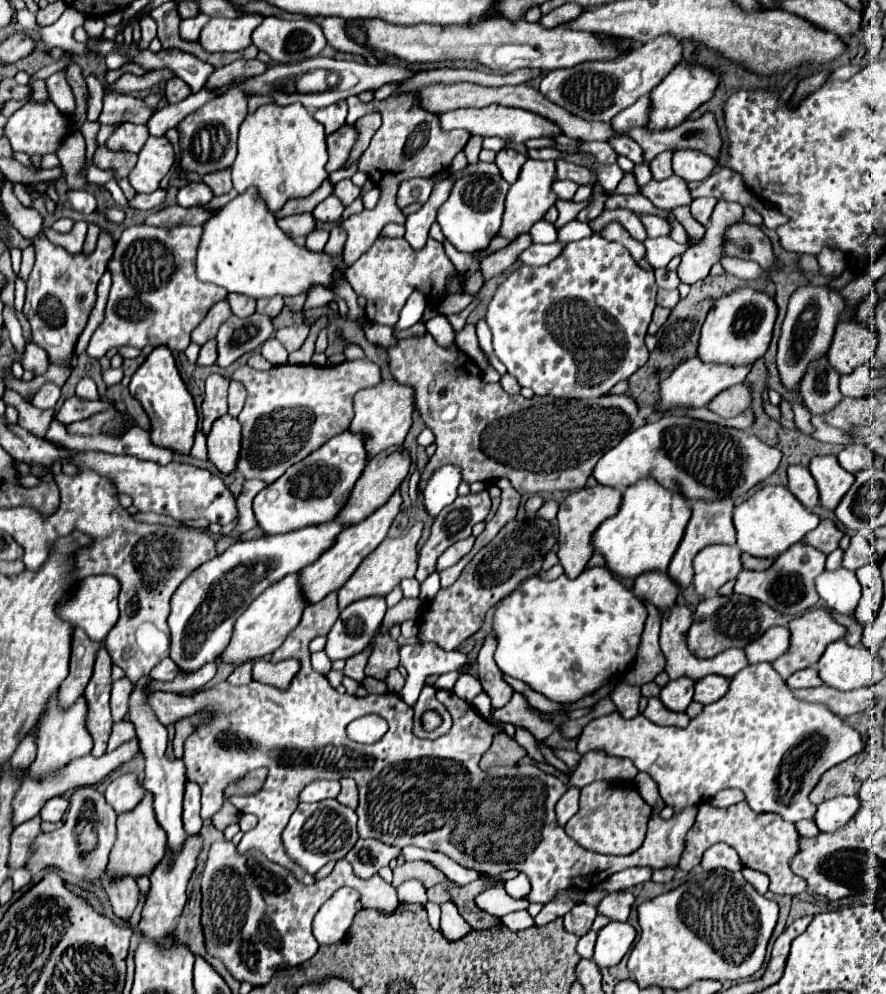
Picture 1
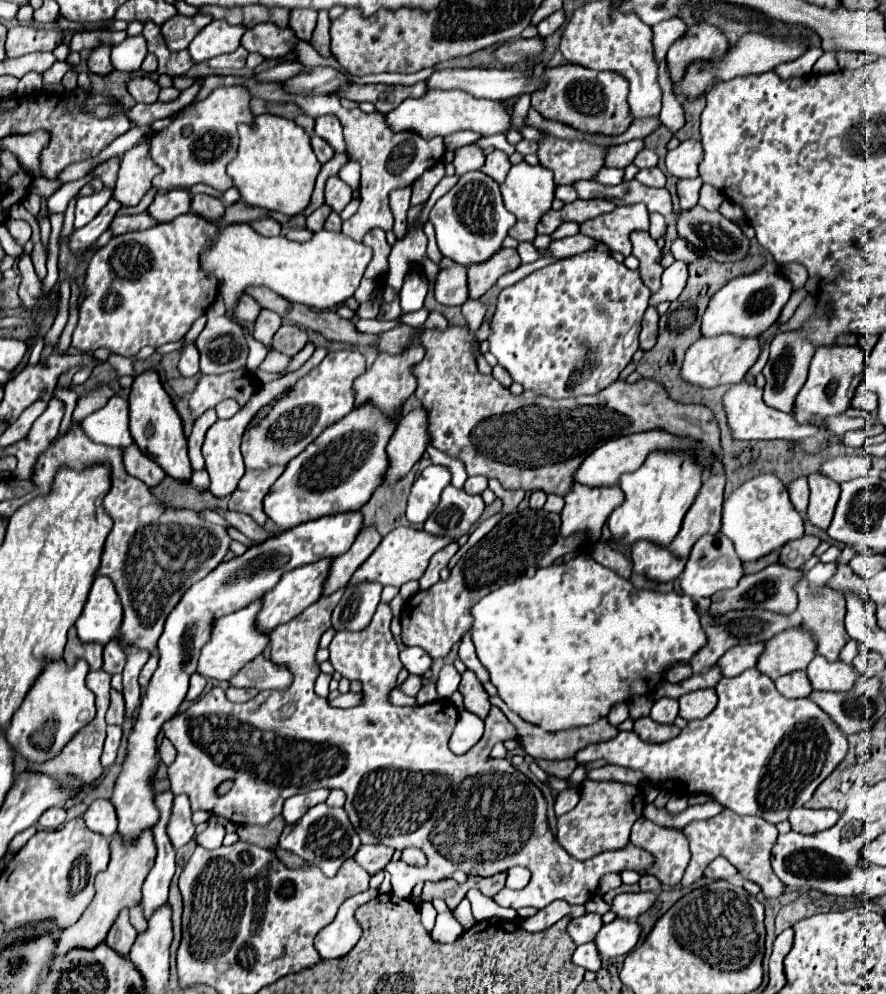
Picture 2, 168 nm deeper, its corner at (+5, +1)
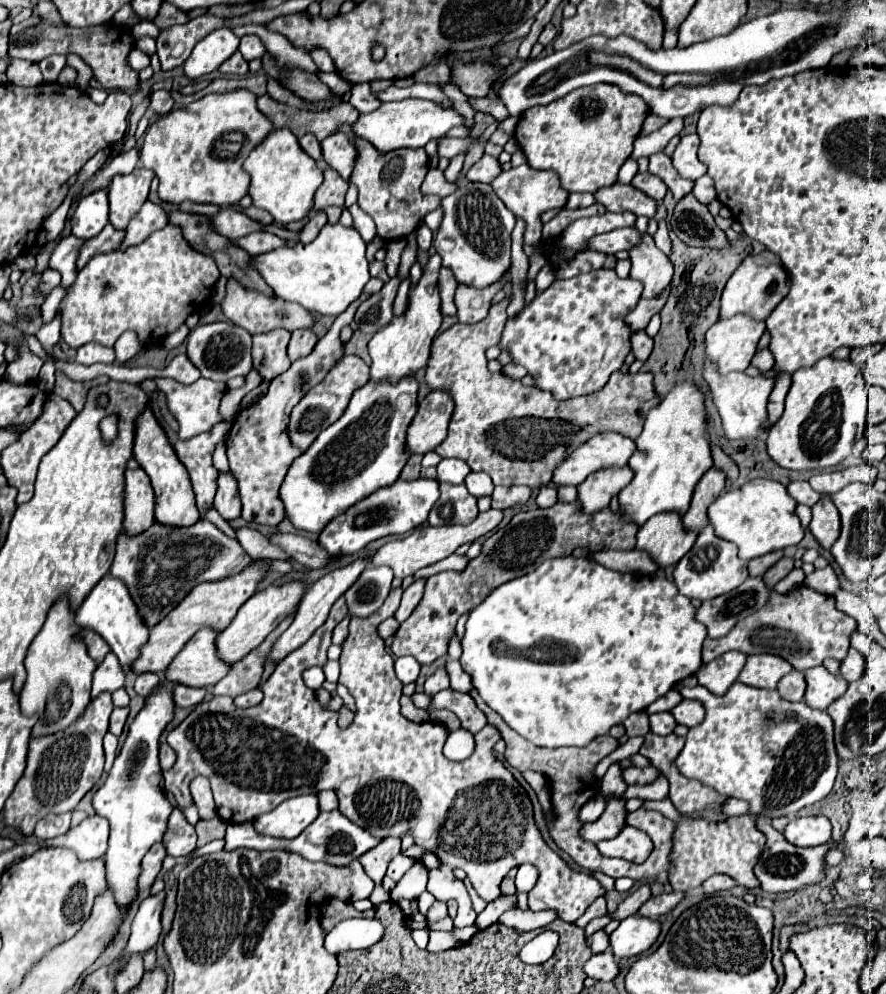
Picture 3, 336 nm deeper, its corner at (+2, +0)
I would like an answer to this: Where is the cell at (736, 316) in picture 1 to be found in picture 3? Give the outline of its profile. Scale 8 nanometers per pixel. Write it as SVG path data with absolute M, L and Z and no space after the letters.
M771 251L751 255L737 267L737 271L727 281L723 295L721 295L719 317L729 319L729 317L735 317L741 313L741 315L747 315L751 319L765 321L775 311L775 307L787 297L787 293L789 293L789 275L783 269L777 255Z

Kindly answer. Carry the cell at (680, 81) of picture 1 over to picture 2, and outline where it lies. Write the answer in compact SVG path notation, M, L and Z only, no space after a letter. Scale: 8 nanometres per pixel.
M706 22L694 24L686 30L686 36L680 38L672 48L668 50L668 76L670 80L680 80L684 76L684 70L694 60L710 60L718 58L728 50L726 36Z

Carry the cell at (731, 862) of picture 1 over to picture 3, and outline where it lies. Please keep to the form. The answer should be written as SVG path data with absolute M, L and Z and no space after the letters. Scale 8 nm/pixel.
M717 873L713 877L709 877L705 883L703 883L703 889L707 895L713 895L713 893L721 893L721 891L727 891L735 885L735 879L731 879L729 875L723 875L723 873Z

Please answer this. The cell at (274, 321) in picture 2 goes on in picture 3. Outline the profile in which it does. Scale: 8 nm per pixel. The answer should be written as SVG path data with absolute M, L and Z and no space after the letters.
M273 329L271 333L253 335L253 367L263 375L263 381L275 379L289 365L289 357L285 353L289 343L287 329Z

